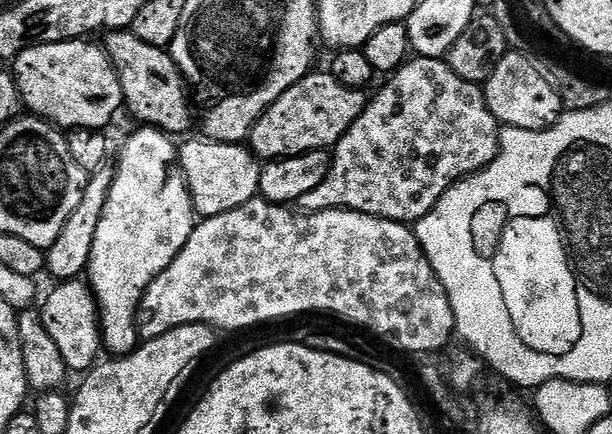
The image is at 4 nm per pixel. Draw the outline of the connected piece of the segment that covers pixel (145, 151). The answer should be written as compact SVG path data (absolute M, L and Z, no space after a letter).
M140 126L137 129L125 142L120 161L114 164L106 210L102 210L102 222L98 222L98 234L94 234L94 246L86 269L86 283L96 296L96 309L100 312L100 338L103 347L107 351L109 348L113 357L127 356L138 347L138 309L144 291L158 274L162 274L162 270L166 270L166 266L170 266L170 262L174 262L198 223L190 190L180 169L177 141L172 141L175 139L159 128Z

